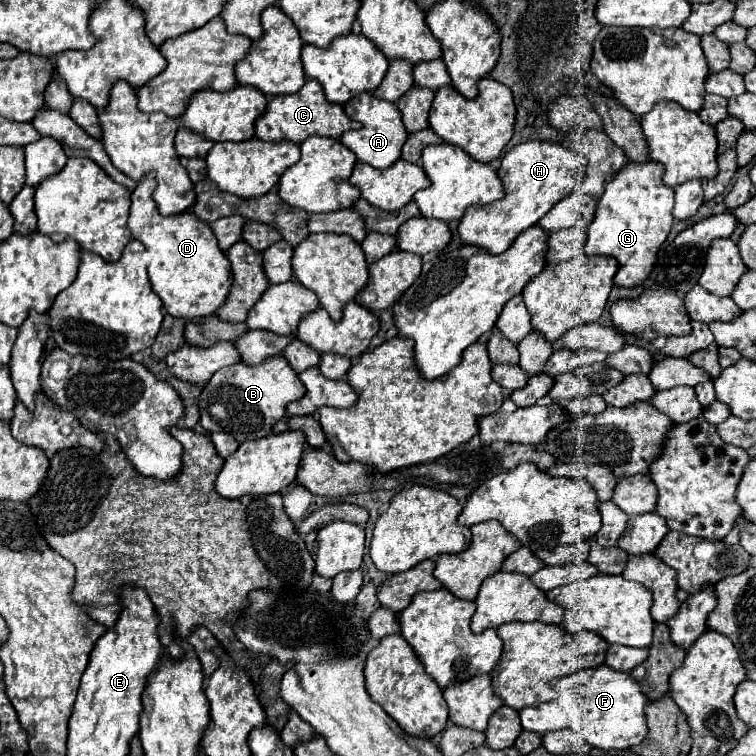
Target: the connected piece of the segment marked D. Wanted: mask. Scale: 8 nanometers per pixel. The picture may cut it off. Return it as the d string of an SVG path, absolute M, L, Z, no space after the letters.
M147 174L131 194L133 204L129 214L129 230L133 238L143 242L143 246L151 254L151 288L161 298L167 314L183 318L187 322L199 322L207 316L213 316L227 300L229 288L233 284L231 264L227 256L219 250L217 238L213 236L209 224L201 222L191 212L183 212L177 216L161 216L153 200L153 190L155 176Z

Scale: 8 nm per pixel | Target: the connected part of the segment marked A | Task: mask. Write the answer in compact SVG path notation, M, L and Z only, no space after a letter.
M359 94L345 104L345 114L351 120L357 120L363 124L359 130L349 130L341 136L341 142L347 148L351 148L351 152L357 156L359 162L367 162L367 164L383 170L383 168L389 168L393 162L399 160L401 146L407 140L407 130L401 122L399 108L395 104L391 104L387 100L379 100L371 94Z

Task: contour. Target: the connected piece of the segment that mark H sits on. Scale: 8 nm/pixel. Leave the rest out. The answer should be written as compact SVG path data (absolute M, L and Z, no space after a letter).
M529 140L511 148L503 156L501 168L497 170L501 182L505 184L505 198L487 206L467 208L463 220L459 222L461 240L465 244L485 248L491 254L505 252L523 230L537 224L559 200L573 192L577 176L583 176L585 170L585 156L575 154L557 142Z

